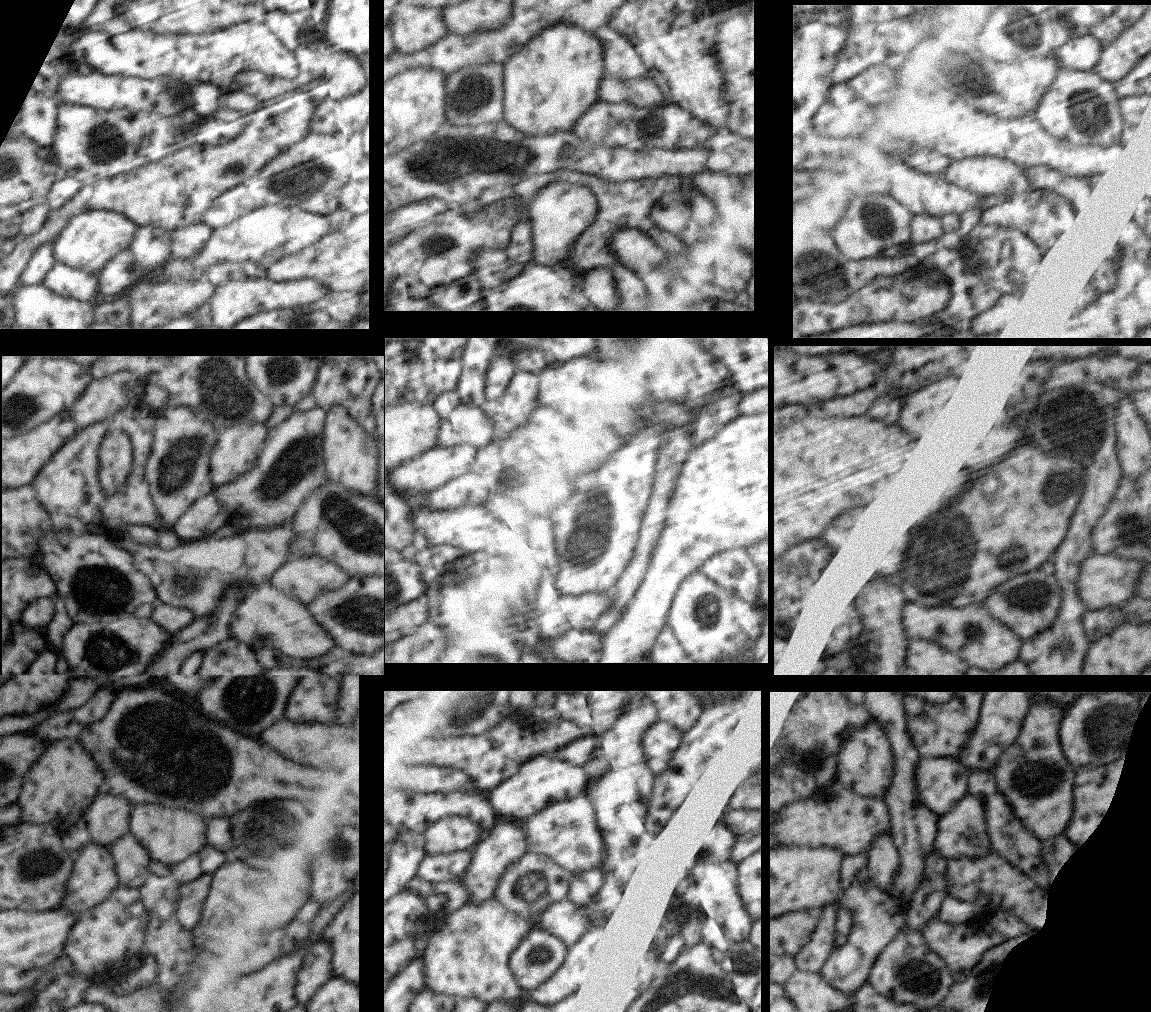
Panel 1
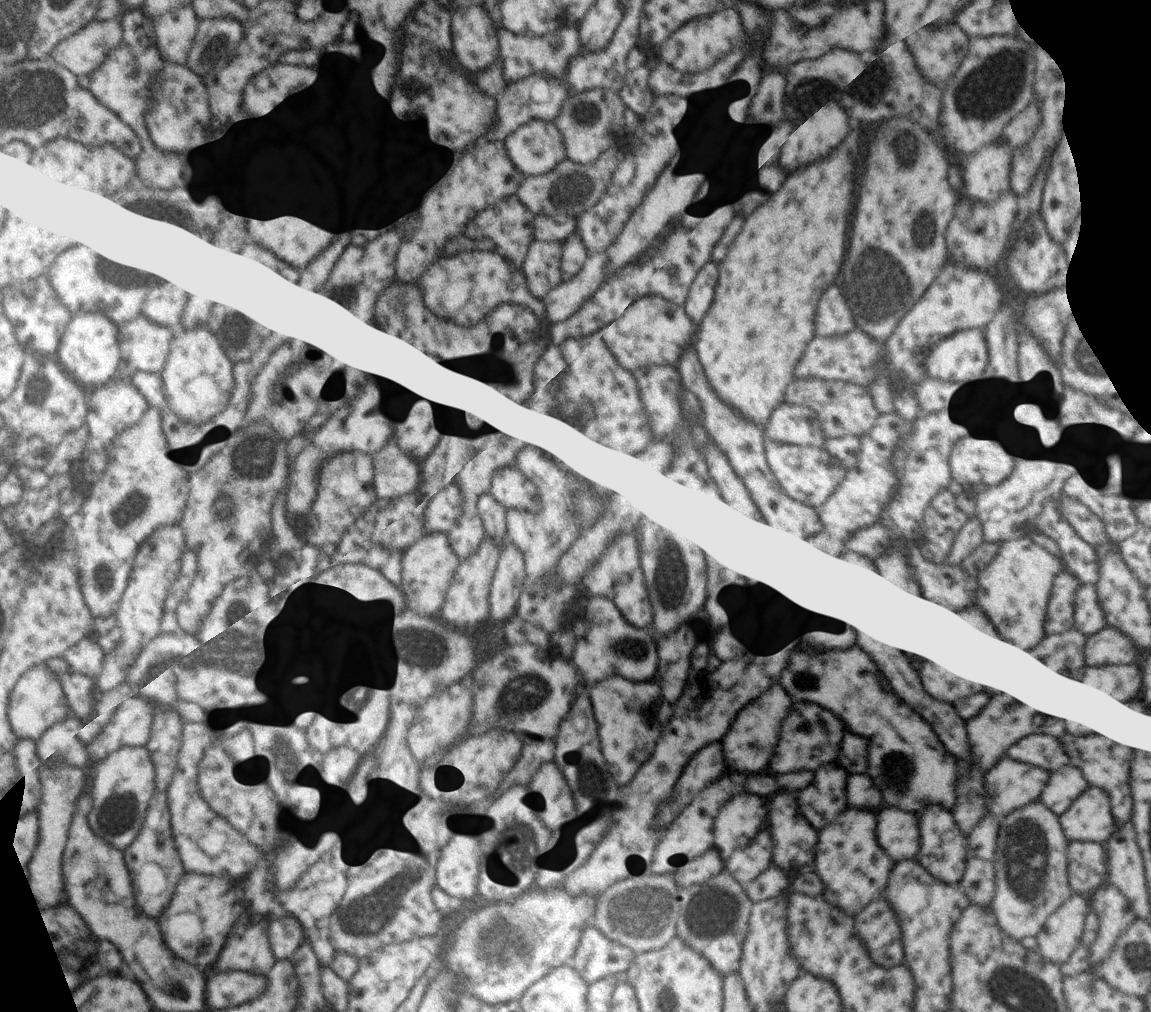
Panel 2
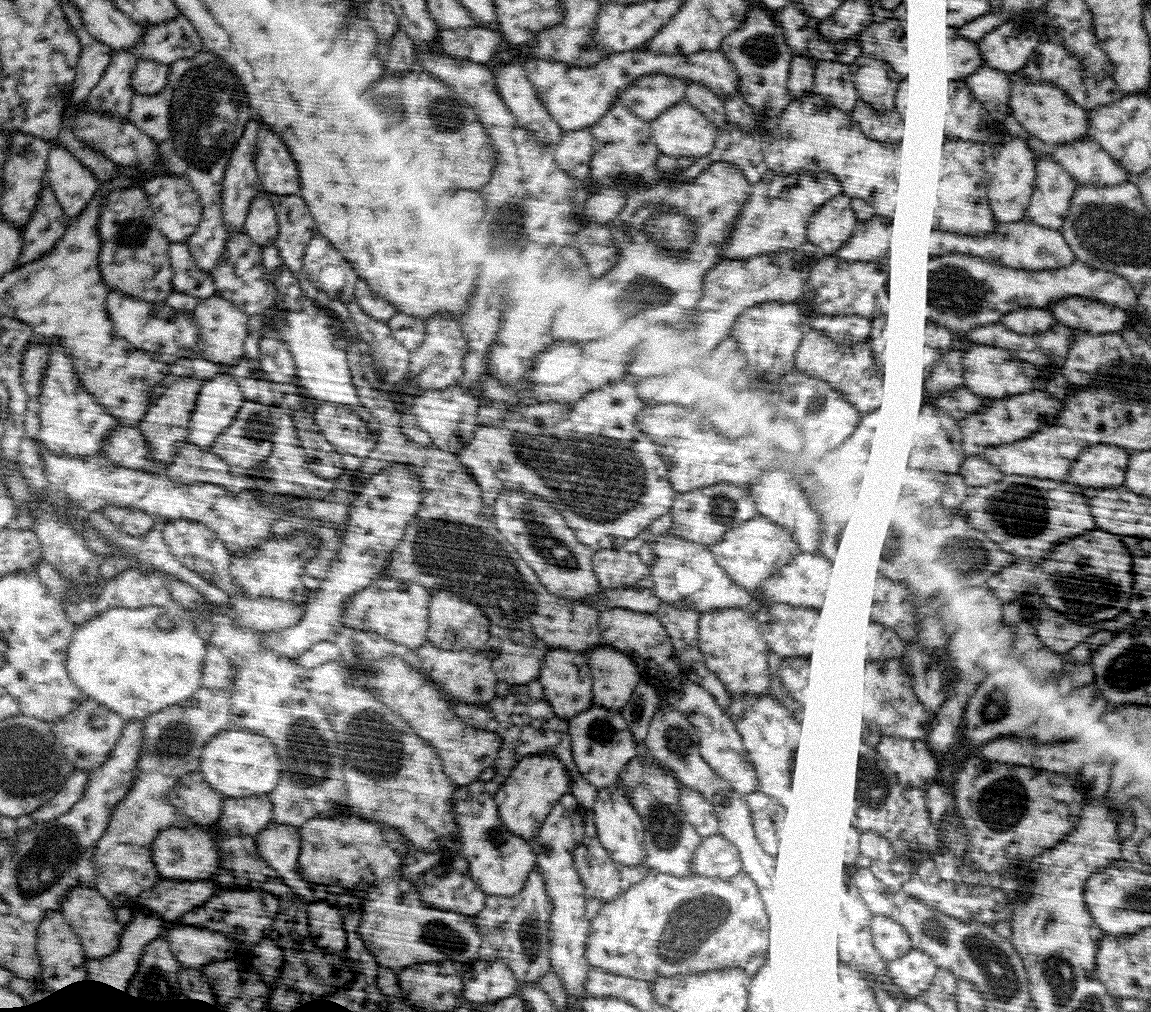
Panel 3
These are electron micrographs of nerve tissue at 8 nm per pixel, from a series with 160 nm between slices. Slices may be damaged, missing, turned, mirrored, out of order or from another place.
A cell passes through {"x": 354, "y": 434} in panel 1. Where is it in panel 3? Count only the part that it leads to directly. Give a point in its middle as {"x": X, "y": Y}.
{"x": 537, "y": 783}

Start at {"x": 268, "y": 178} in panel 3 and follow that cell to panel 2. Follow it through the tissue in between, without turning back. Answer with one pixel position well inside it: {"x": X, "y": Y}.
{"x": 815, "y": 126}

